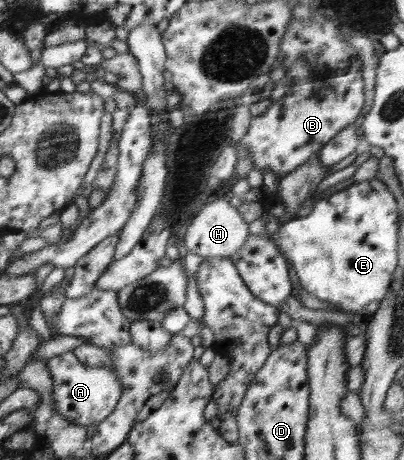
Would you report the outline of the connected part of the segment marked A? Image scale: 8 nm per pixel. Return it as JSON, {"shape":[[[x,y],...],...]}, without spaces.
{"shape":[[[70,352],[48,361],[55,380],[55,393],[49,404],[75,425],[87,428],[90,436],[108,415],[113,413],[122,394],[119,374],[111,366],[86,366],[77,354]]]}

